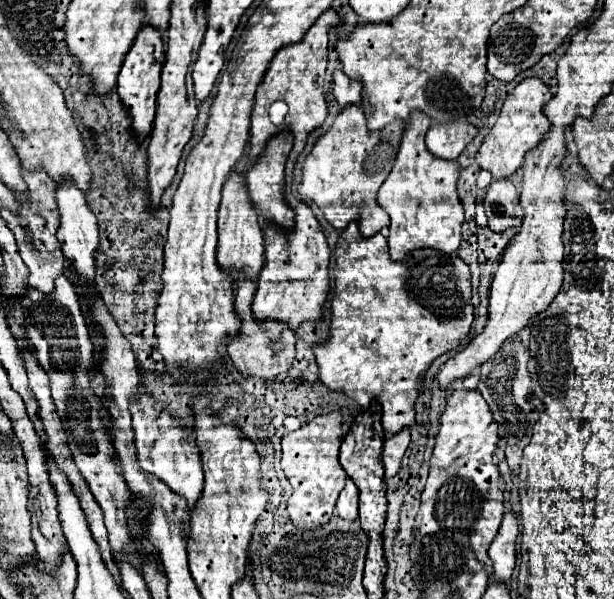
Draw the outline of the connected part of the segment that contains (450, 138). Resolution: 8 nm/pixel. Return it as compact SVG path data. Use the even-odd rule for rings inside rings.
M463 121L433 123L431 129L427 131L425 143L435 157L457 159L475 135L477 135L477 129L471 123L463 123Z

